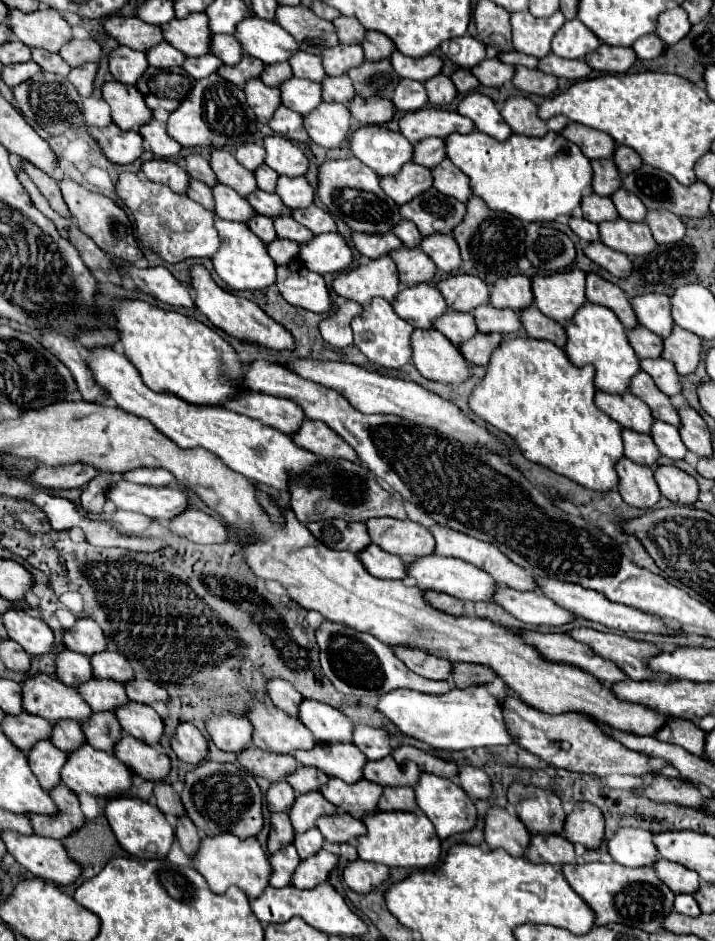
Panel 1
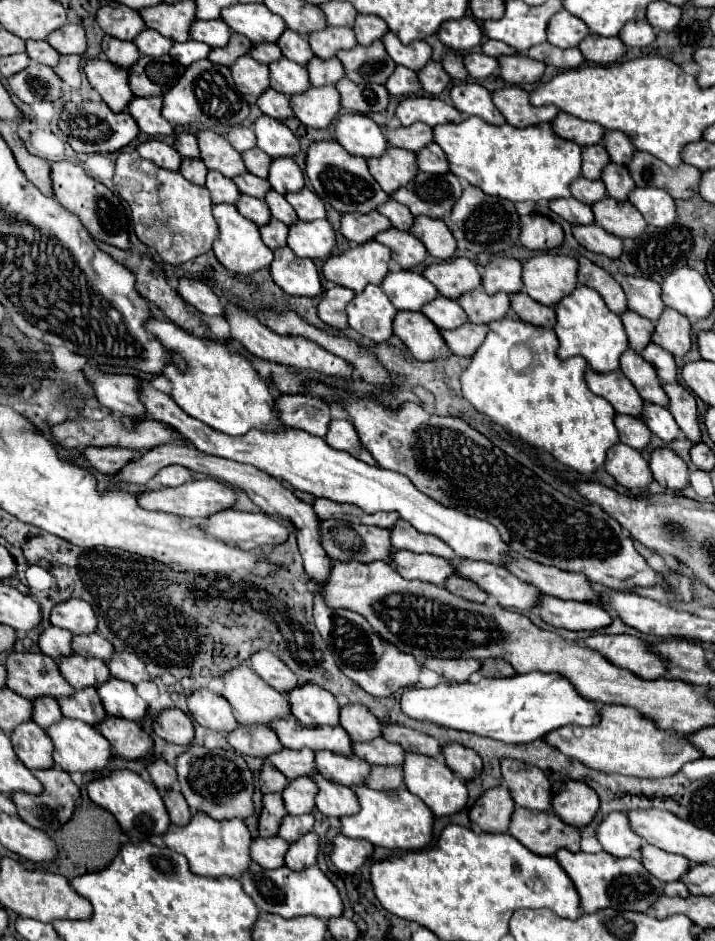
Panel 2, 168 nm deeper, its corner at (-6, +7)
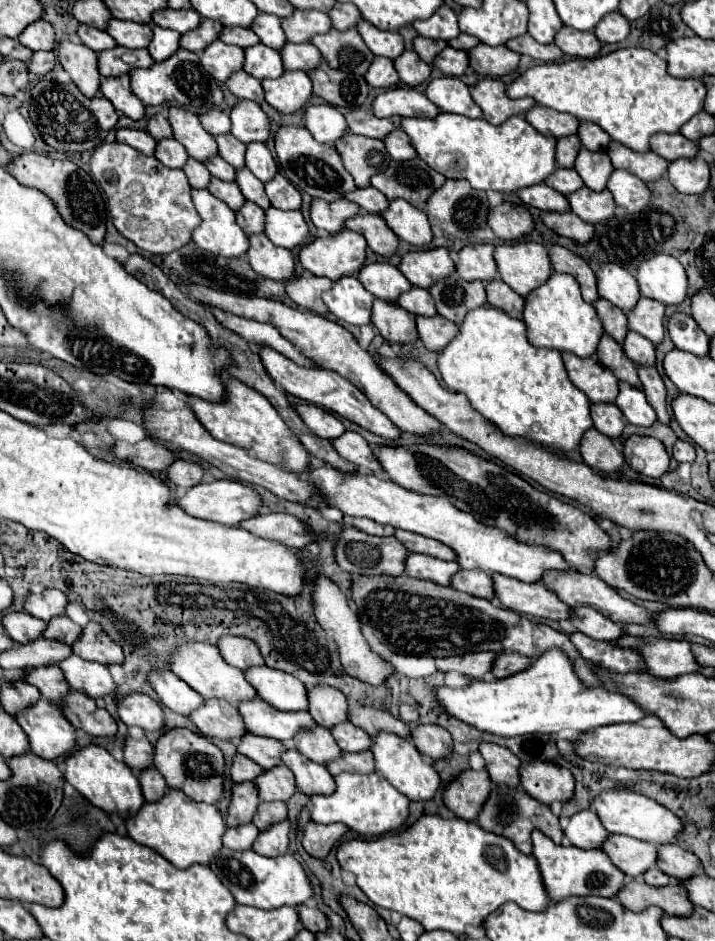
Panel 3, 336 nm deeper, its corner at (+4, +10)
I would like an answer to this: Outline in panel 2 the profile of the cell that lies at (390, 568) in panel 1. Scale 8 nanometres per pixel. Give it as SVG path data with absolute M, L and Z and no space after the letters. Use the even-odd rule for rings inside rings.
M395 550L391 566L407 580L423 580L437 586L443 586L445 580L457 572L457 562L433 556L433 554L415 554L409 550Z

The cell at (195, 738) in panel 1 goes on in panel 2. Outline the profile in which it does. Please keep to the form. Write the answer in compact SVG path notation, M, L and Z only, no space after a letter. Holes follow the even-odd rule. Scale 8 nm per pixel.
M163 708L161 714L153 720L151 728L165 742L173 742L179 746L189 746L195 734L191 718L179 708Z

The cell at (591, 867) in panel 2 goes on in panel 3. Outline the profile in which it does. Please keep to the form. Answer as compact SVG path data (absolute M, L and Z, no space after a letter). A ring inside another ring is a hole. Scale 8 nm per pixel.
M533 831L533 855L539 863L543 883L553 901L563 901L569 897L587 897L587 895L615 899L617 893L625 887L627 875L621 873L621 869L613 865L613 861L603 849L587 851L587 849L579 849L573 845L571 847L555 845L549 837Z

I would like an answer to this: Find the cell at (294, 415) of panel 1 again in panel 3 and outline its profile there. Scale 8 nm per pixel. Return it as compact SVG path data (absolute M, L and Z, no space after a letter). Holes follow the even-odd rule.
M301 403L301 405L293 405L293 409L301 417L301 421L307 425L307 429L321 439L333 439L345 431L343 423L323 407L317 407L313 403Z

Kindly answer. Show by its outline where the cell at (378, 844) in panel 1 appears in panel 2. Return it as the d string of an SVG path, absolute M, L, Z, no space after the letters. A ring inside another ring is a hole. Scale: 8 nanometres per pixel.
M355 786L353 792L359 798L361 810L357 814L339 818L341 834L349 838L363 838L369 840L373 846L383 846L389 850L419 850L431 842L433 814L423 800L419 800L405 788L391 792L375 792L367 786Z

